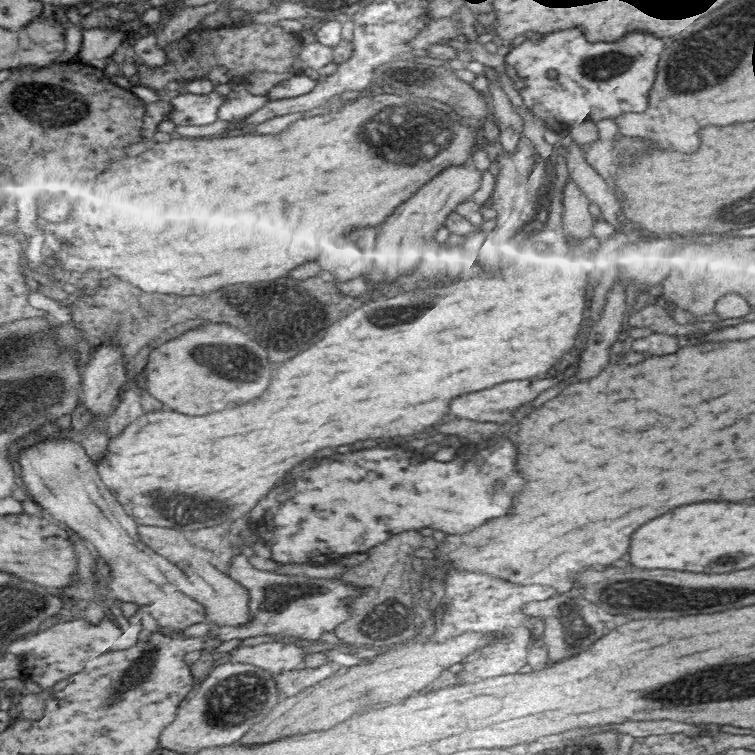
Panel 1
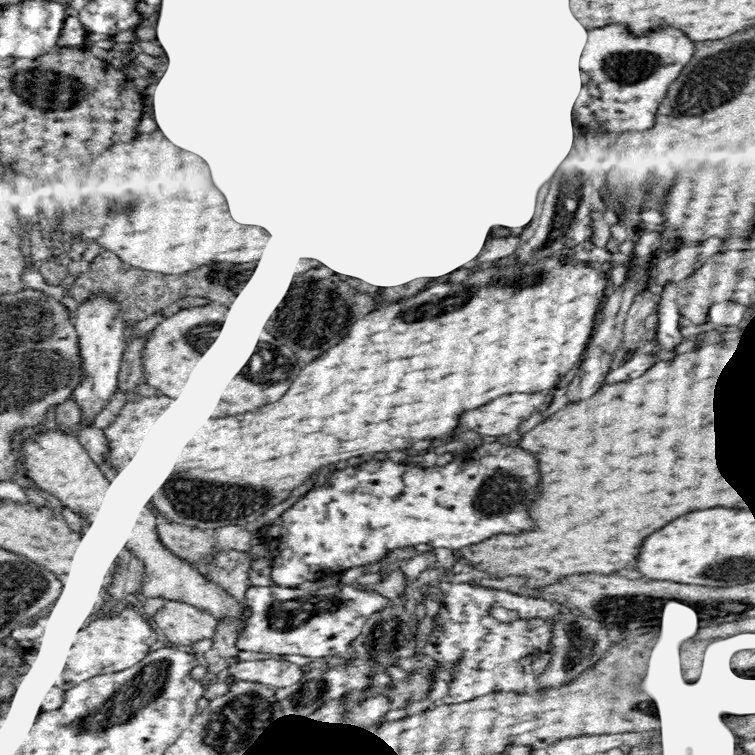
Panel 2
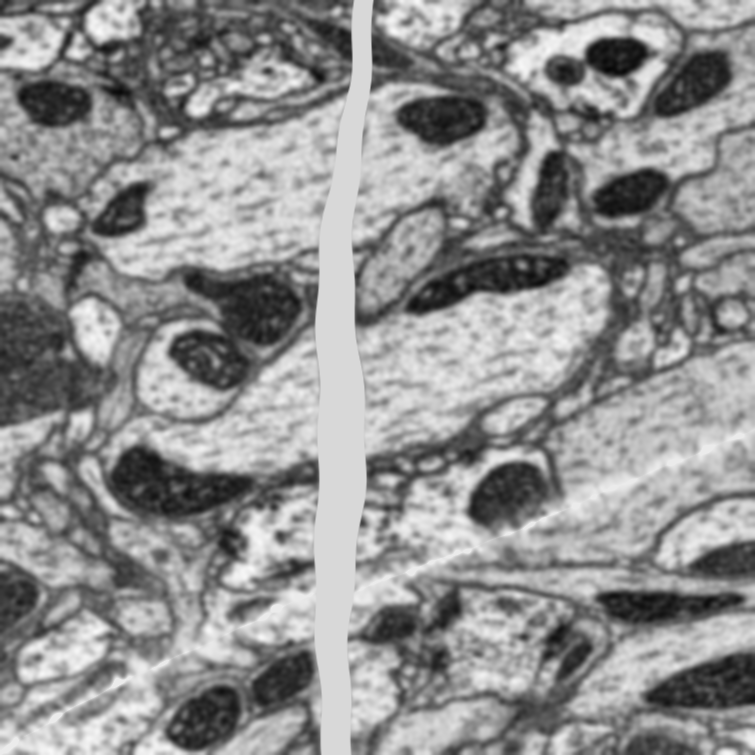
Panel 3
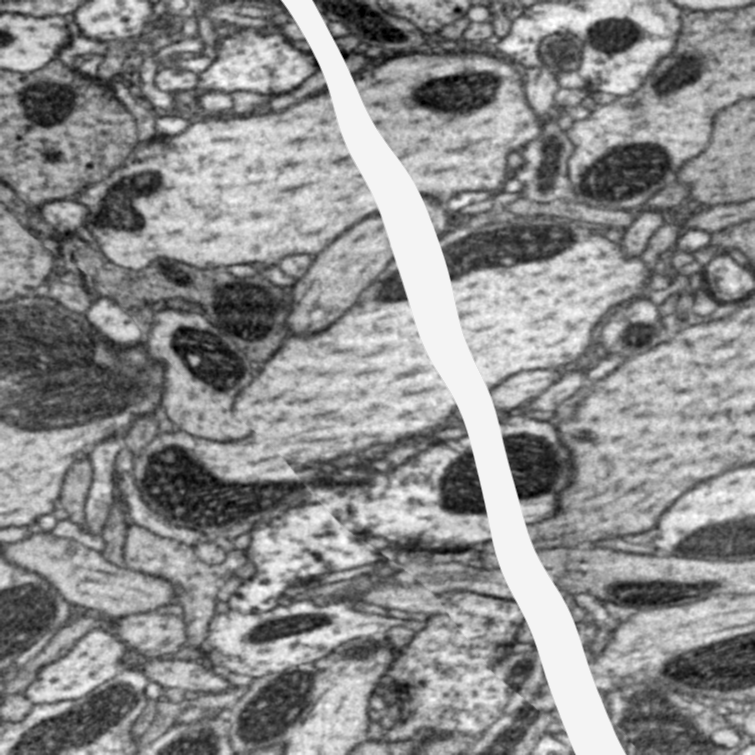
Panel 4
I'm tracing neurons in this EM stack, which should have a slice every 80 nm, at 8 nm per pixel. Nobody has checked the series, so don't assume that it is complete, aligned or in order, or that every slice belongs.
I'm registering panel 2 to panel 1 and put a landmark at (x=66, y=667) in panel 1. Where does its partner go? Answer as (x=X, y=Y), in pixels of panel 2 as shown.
(x=85, y=664)

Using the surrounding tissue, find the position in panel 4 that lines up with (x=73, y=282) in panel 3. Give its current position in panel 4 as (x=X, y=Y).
(x=89, y=295)

